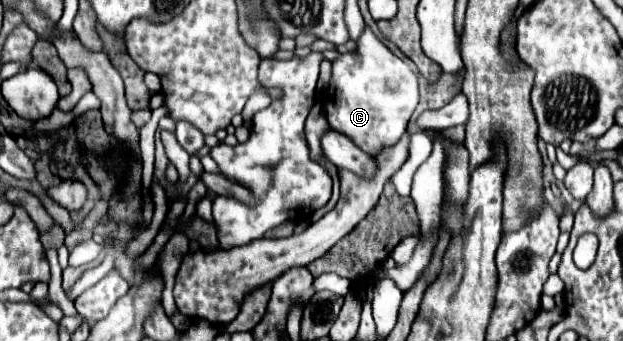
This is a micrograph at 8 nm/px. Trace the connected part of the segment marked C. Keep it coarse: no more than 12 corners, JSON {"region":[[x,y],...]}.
{"region":[[366,26],[332,62],[332,130],[376,156],[406,132],[418,78]]}

